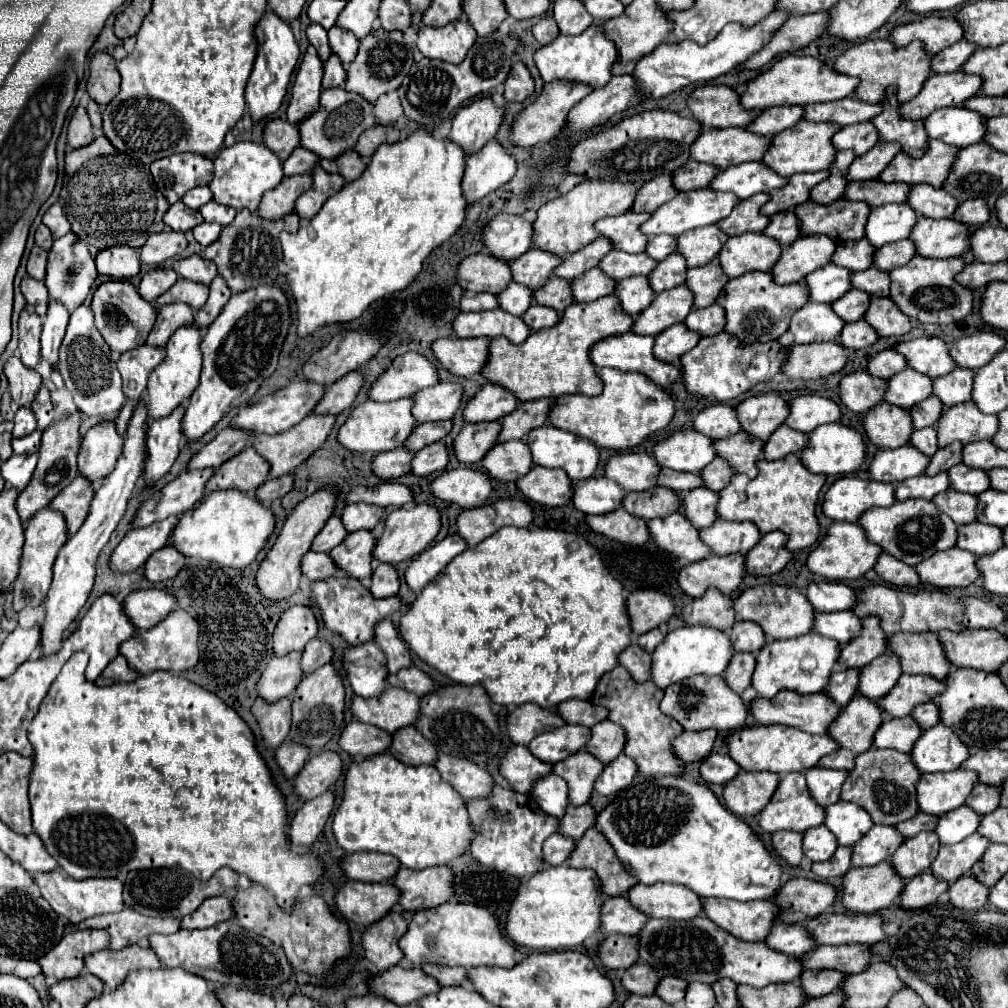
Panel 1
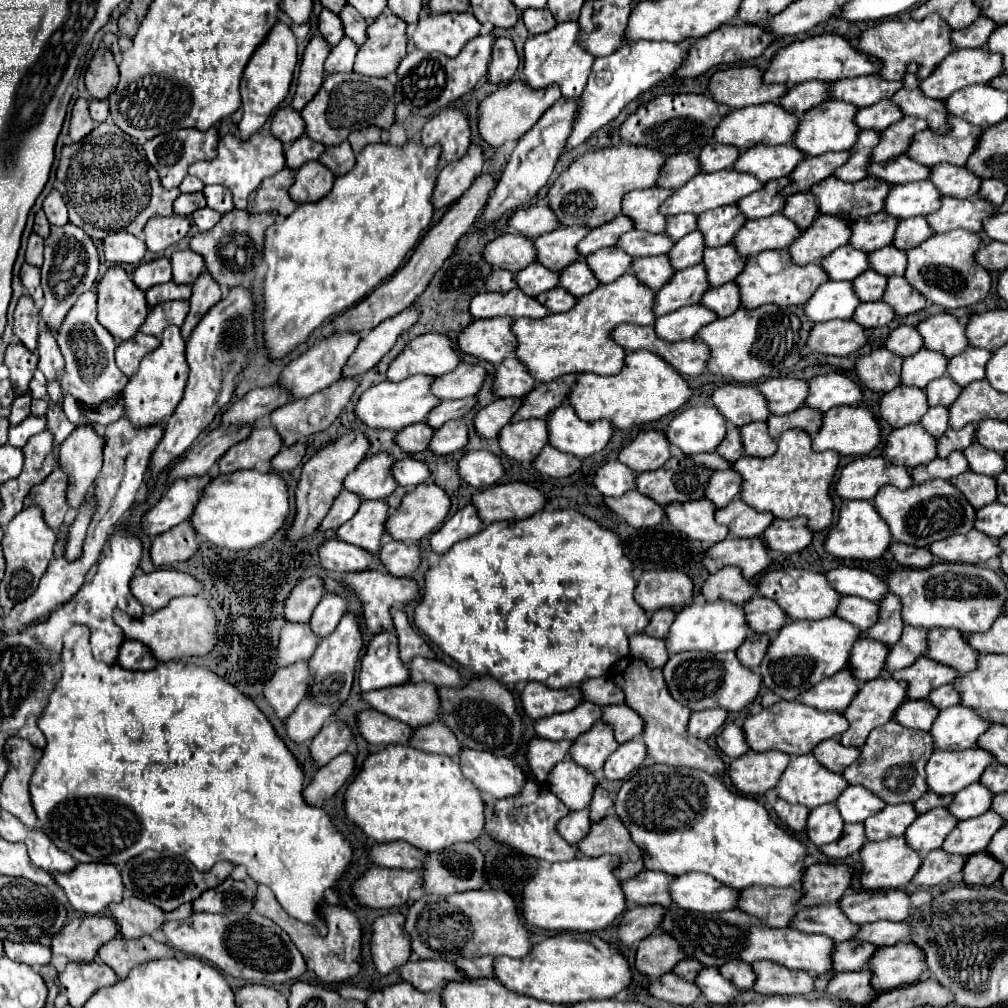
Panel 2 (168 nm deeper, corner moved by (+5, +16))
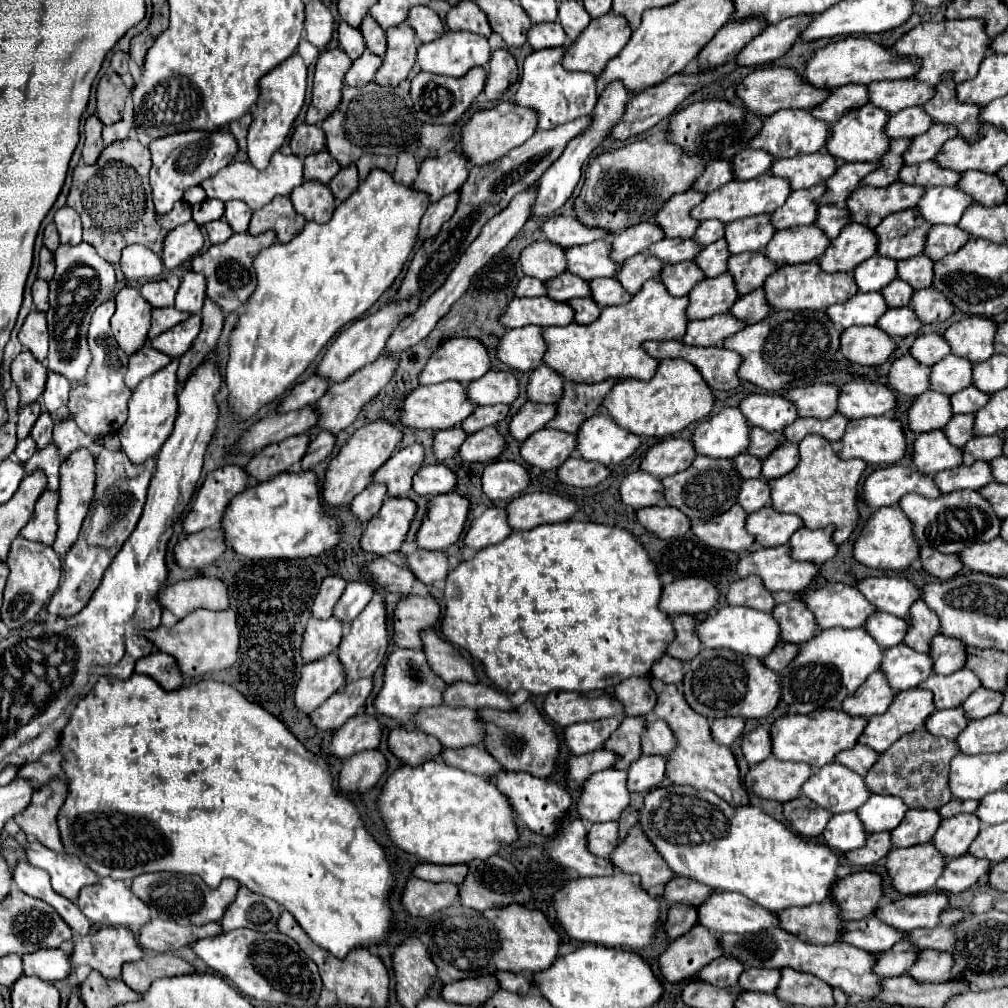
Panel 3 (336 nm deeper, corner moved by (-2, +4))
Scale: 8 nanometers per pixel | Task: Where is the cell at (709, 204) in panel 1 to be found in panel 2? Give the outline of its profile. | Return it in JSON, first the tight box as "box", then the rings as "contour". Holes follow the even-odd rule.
{"box":[660,170,764,216],"contour":[[[720,170],[720,172],[712,172],[712,174],[696,174],[694,178],[690,178],[684,188],[678,188],[672,192],[670,198],[664,200],[664,204],[660,206],[660,212],[664,216],[674,216],[674,214],[700,214],[718,206],[726,206],[726,204],[736,204],[740,198],[760,190],[764,184],[760,184],[754,176],[736,172],[736,170]]]}

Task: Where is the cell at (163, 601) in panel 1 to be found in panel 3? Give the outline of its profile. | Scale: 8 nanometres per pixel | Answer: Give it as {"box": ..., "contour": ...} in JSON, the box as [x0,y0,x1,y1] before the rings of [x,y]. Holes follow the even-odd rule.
{"box":[159,576,229,618],"contour":[[[199,576],[163,588],[163,592],[159,594],[159,602],[163,608],[169,608],[177,618],[185,618],[199,608],[227,610],[229,594],[223,580]]]}

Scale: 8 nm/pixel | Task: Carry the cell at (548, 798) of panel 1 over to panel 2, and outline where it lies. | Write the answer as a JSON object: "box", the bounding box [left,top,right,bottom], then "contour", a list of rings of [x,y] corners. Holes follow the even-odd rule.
{"box":[548,758,596,810],"contour":[[[566,758],[550,770],[548,788],[570,810],[582,810],[588,806],[592,788],[596,788],[596,778],[584,768],[580,768],[574,760]]]}

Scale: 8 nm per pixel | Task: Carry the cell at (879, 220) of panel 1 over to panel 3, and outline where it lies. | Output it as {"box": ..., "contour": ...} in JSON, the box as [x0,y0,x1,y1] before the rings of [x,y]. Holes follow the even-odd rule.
{"box":[917,186,973,220],"contour":[[[935,186],[927,188],[923,200],[917,204],[927,220],[961,220],[963,212],[973,204],[973,198],[959,188]]]}

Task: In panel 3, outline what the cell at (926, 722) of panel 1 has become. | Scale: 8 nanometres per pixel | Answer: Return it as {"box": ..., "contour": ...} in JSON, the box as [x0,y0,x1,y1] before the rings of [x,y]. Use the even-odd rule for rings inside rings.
{"box":[963,686,1003,720],"contour":[[[981,686],[963,702],[963,710],[967,718],[975,720],[975,718],[985,718],[999,712],[1001,704],[1003,704],[1003,692],[993,692]]]}

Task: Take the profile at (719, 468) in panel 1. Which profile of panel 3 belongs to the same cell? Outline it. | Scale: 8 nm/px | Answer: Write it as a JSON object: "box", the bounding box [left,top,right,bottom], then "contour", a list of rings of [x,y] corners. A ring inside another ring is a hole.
{"box":[747,426,785,458],"contour":[[[755,426],[751,432],[751,448],[747,448],[747,452],[751,452],[753,456],[767,458],[773,450],[777,450],[781,446],[783,440],[785,440],[783,432],[767,432],[767,430]]]}

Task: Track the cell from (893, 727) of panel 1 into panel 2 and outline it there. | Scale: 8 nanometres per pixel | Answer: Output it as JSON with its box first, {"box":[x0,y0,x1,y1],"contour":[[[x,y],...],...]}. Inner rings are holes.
{"box":[894,700,936,730],"contour":[[[906,700],[894,714],[894,722],[916,728],[916,730],[928,730],[932,726],[932,720],[936,718],[936,708],[928,700]]]}

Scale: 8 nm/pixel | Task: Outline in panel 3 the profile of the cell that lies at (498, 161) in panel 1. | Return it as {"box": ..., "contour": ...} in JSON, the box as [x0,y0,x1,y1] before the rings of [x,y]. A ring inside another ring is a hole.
{"box":[417,192,459,240],"contour":[[[453,192],[451,196],[445,196],[443,200],[431,204],[427,208],[427,212],[423,214],[423,218],[421,218],[419,236],[417,238],[419,240],[429,240],[429,238],[437,236],[441,226],[453,216],[453,212],[457,208],[457,200],[459,200],[459,196],[457,196],[457,192]]]}

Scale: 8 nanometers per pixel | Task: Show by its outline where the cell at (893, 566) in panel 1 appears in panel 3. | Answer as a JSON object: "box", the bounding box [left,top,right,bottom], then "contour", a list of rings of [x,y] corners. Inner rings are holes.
{"box":[921,548,963,580],"contour":[[[921,548],[921,562],[929,574],[941,580],[949,580],[963,570],[959,554],[941,554],[933,548]]]}

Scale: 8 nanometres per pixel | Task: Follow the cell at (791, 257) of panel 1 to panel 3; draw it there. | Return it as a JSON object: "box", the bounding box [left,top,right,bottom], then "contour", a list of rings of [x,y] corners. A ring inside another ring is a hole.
{"box":[819,222,877,272],"contour":[[[851,222],[819,258],[825,272],[851,272],[877,252],[877,236],[871,228]]]}

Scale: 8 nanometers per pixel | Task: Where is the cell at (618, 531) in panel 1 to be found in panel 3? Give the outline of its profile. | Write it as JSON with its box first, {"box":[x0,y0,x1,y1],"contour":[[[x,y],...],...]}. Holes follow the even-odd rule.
{"box":[637,506,691,538],"contour":[[[675,506],[643,508],[637,512],[637,520],[659,538],[683,536],[691,528],[691,520]]]}

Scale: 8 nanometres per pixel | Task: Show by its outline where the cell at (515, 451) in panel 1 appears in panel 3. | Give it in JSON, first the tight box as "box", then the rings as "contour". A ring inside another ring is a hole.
{"box":[521,428,575,470],"contour":[[[543,428],[523,442],[521,456],[531,466],[537,466],[541,470],[553,470],[559,468],[571,456],[575,446],[575,434]]]}

